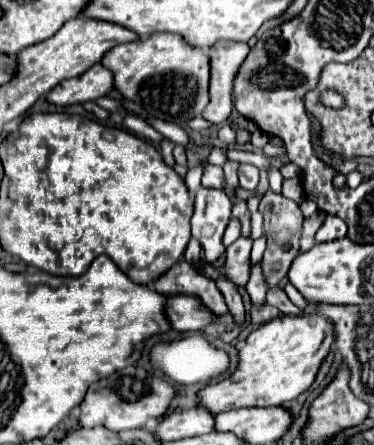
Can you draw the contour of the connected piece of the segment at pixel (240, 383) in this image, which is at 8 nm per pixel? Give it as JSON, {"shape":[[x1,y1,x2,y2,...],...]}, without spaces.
{"shape":[[320,314,278,316,250,332,246,346,240,350,238,370,230,378,208,384,204,390,200,390,200,404,212,414,250,406,282,406,298,398,314,384,316,374,334,344,334,338,334,324]]}

